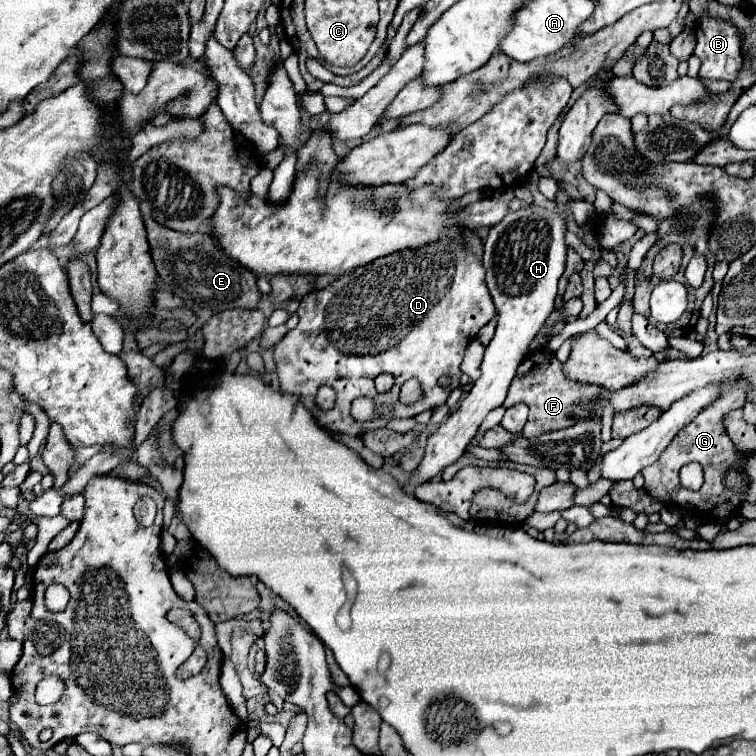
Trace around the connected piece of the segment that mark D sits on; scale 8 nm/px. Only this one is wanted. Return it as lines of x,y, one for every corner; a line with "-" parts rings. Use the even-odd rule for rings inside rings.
465,234
465,248
459,240
441,240
437,244
429,244
419,248
417,252
397,252
397,256
383,256
365,268
357,268
351,274
339,276
327,288
309,292
301,298
301,306
297,310
299,324
289,330
283,340
275,346
275,364
279,374
279,384
283,392
295,394
303,400
303,404
313,412
317,422
333,434
351,434
361,436
369,430
385,428
393,418
411,418
423,410
433,410
447,402
449,394
459,388
461,378
461,362
469,342
477,336
477,332
495,318
495,306
489,296
485,284
485,268
483,268
483,244
477,234
-
389,372
395,376
395,386
379,394
375,390
373,380
-
443,374
451,374
451,388
441,388
437,380
-
409,378
417,378
423,384
425,398
415,406
401,406
397,396
403,382
-
327,384
337,392
335,406
331,410
321,410
315,404
315,390
-
359,396
371,396
377,406
381,418
375,422
357,422
351,418
351,402

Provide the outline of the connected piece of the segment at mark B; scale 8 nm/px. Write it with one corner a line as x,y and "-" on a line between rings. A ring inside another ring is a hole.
701,16
695,28
695,56
701,60
699,78
709,80
735,80
741,66
743,36
735,24
729,20

